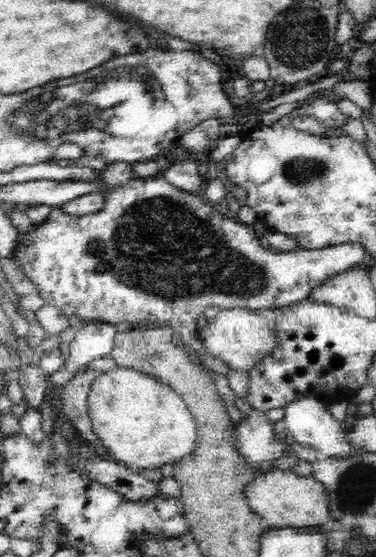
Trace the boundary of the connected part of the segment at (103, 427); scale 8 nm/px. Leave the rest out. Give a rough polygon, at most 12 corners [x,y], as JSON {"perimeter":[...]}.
{"perimeter":[[116,366],[88,393],[109,457],[175,467],[198,443],[171,387]]}

